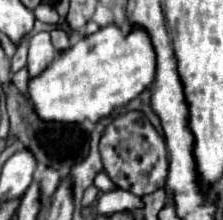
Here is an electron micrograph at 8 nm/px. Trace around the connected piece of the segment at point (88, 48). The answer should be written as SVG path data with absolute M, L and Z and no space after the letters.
M110 24L94 34L76 38L70 48L56 52L48 68L28 78L26 98L42 122L98 122L146 90L154 80L154 70L156 58L150 36L142 28L124 34Z

